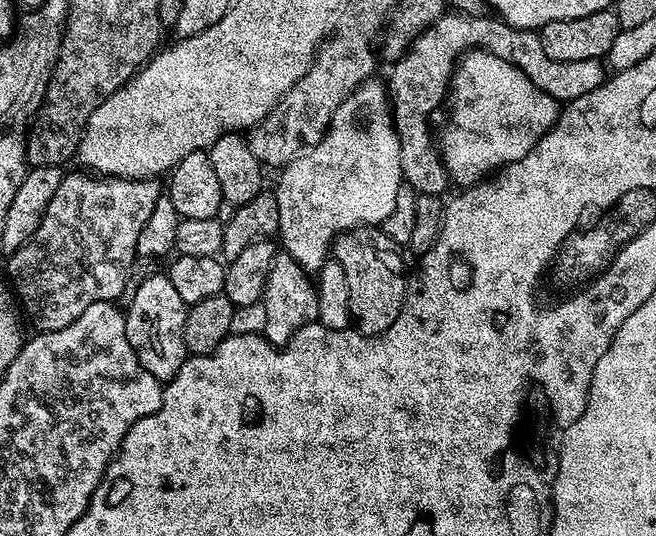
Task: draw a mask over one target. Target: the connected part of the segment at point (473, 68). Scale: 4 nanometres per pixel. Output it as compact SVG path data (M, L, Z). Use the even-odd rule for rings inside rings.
M469 50L460 57L452 72L452 79L446 97L449 108L448 121L438 136L438 155L448 171L449 181L456 186L479 184L489 174L495 173L510 162L518 162L547 132L556 125L561 105L550 94L546 94L520 68L498 58L493 52Z

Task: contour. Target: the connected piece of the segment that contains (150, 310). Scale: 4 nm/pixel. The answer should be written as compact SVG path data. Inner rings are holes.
M149 274L124 312L126 338L138 354L138 362L161 382L173 380L190 355L184 337L188 310L189 305L182 302L167 274Z

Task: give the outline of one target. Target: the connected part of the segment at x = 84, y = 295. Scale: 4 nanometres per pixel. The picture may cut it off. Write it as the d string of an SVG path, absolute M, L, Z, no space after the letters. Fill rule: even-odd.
M79 171L65 173L36 234L7 257L15 297L39 333L72 325L95 302L118 298L137 259L138 237L162 195L154 178L128 180Z

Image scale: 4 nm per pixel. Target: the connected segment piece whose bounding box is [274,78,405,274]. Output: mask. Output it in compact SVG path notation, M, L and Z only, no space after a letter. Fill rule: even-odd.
M379 79L367 80L360 84L334 110L328 132L322 142L311 150L305 150L295 156L289 164L279 169L280 181L274 185L278 202L279 243L284 243L283 251L298 262L309 274L316 274L324 261L329 259L330 249L336 243L336 237L352 228L383 225L398 202L398 190L405 183L402 170L400 139L396 126L392 123L392 110L387 87Z

